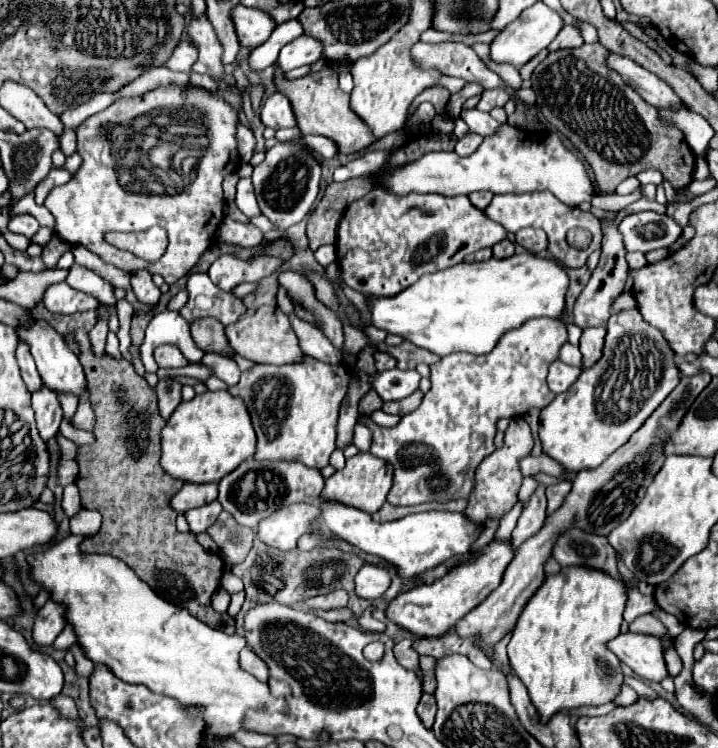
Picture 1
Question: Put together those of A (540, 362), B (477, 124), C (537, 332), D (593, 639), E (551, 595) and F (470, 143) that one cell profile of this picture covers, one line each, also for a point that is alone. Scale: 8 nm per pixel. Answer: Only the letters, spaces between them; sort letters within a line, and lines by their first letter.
A C
B
D E
F

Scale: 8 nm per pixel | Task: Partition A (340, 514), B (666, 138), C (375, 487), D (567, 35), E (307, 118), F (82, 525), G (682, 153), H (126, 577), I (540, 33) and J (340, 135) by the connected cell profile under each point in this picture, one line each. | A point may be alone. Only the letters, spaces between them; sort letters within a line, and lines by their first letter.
A
B G
C
D
E J
F
H
I

